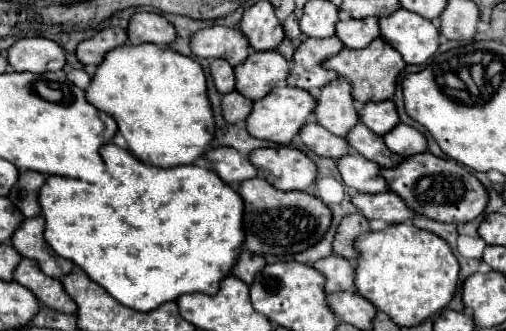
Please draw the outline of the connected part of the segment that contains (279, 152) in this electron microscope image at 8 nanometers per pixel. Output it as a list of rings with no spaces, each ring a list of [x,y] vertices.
[[[264,147],[248,157],[258,167],[260,177],[282,191],[306,191],[318,177],[316,163],[294,147]]]

